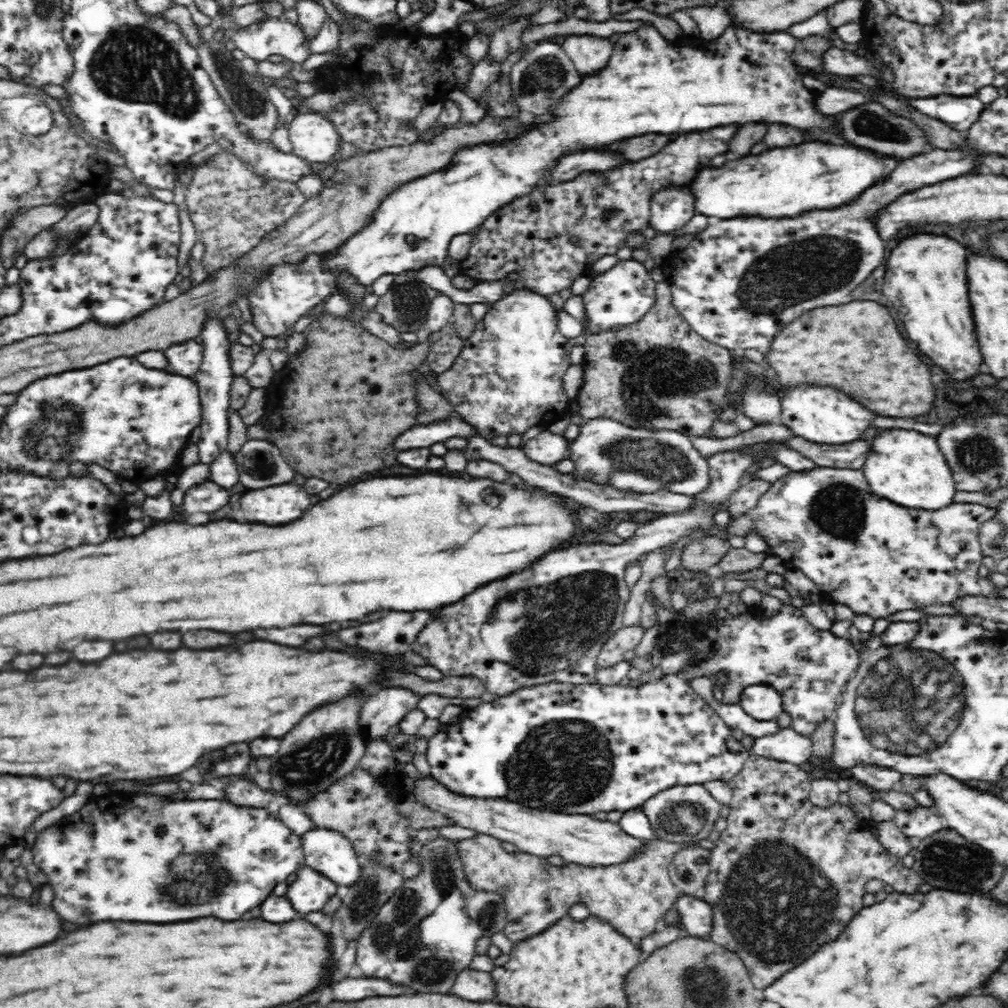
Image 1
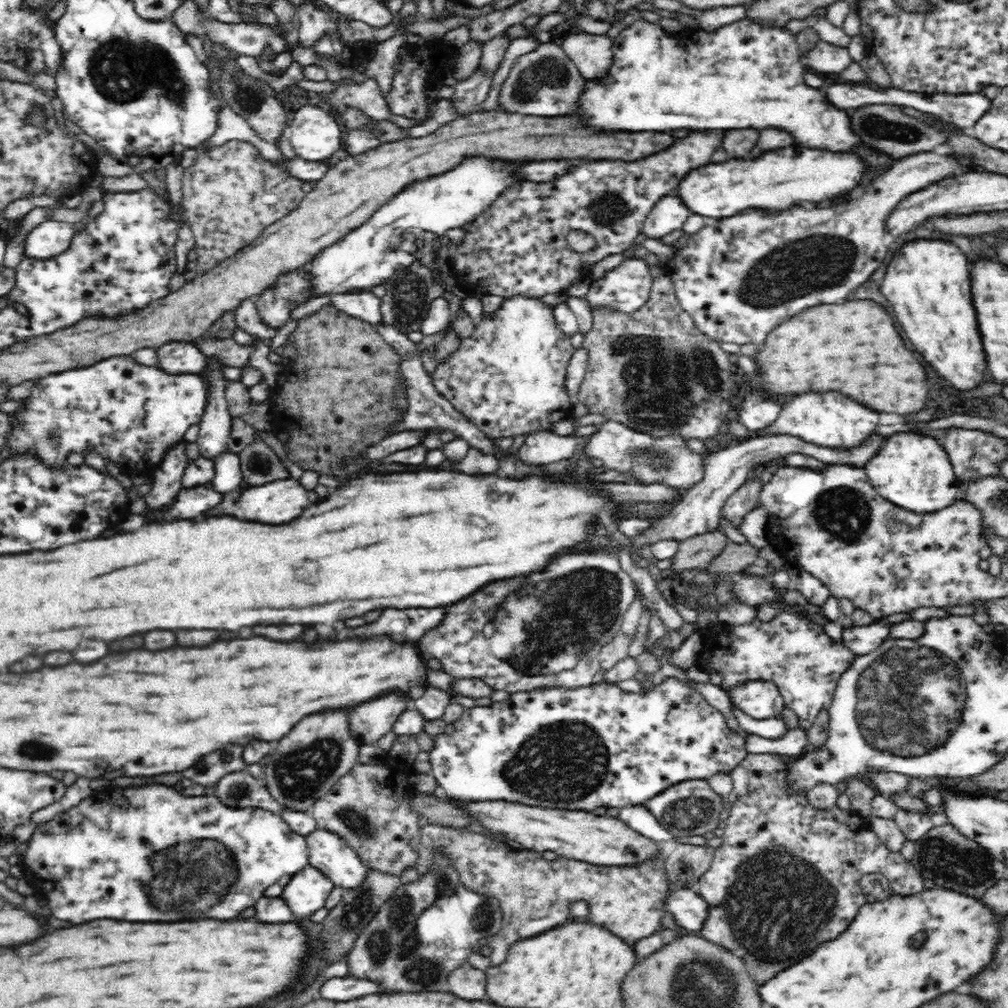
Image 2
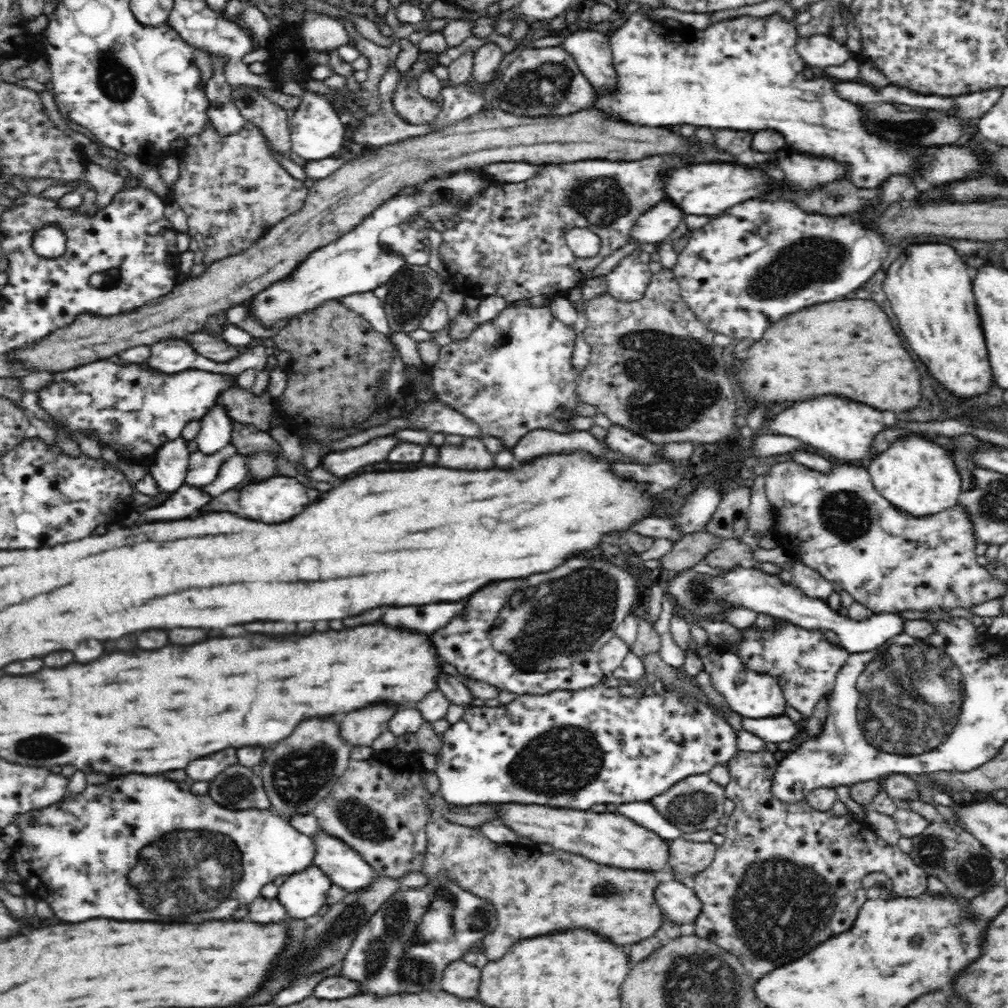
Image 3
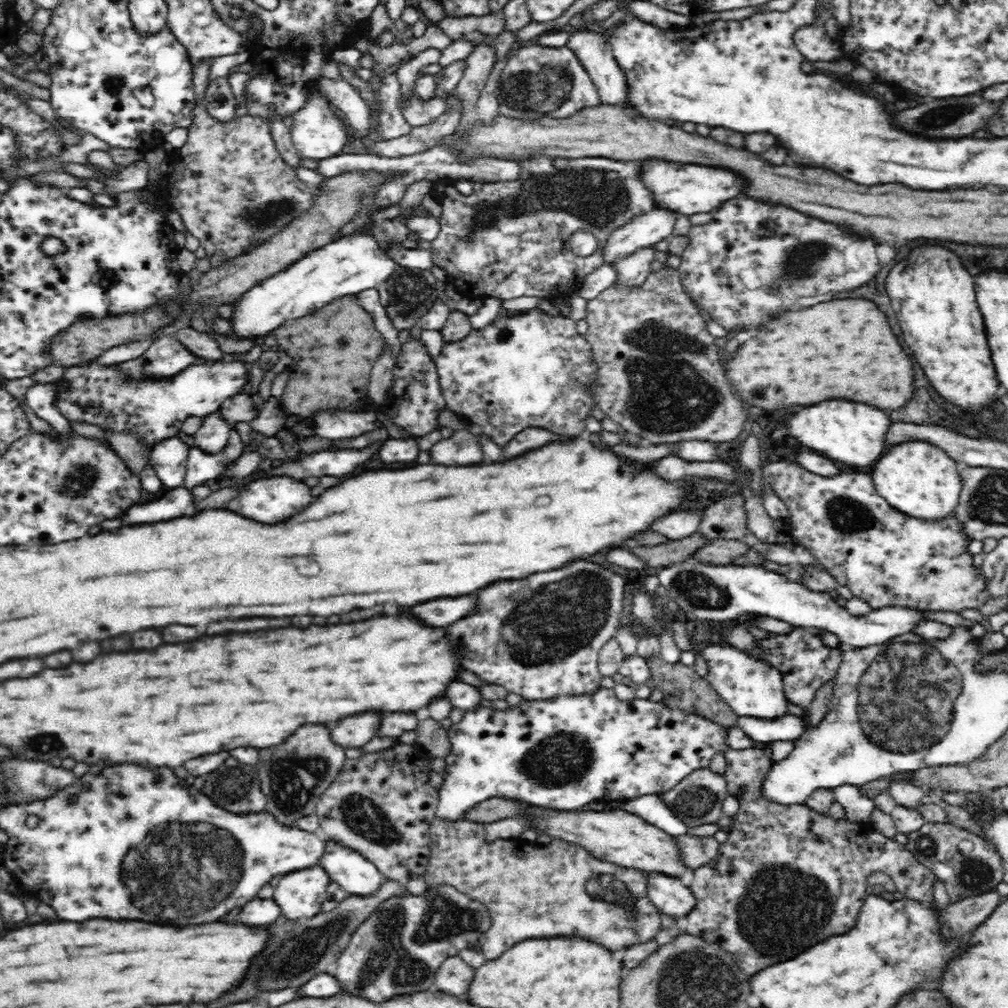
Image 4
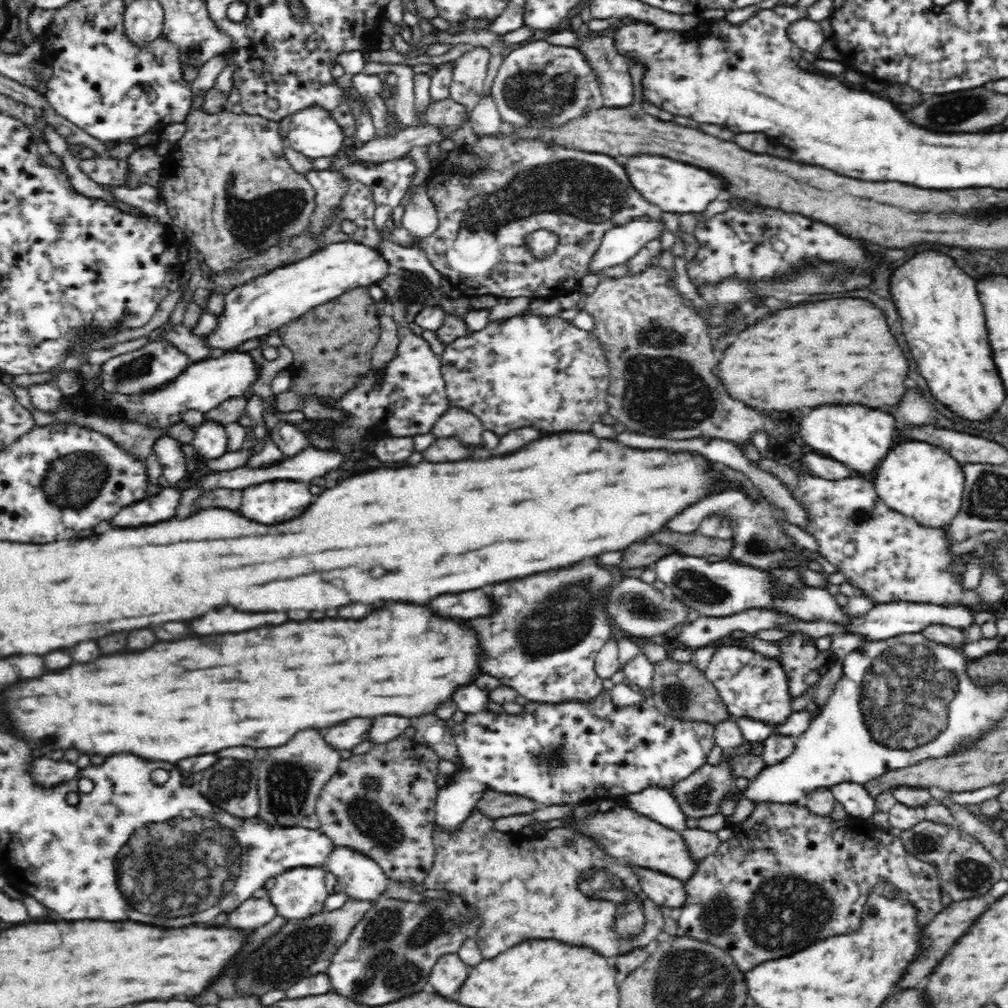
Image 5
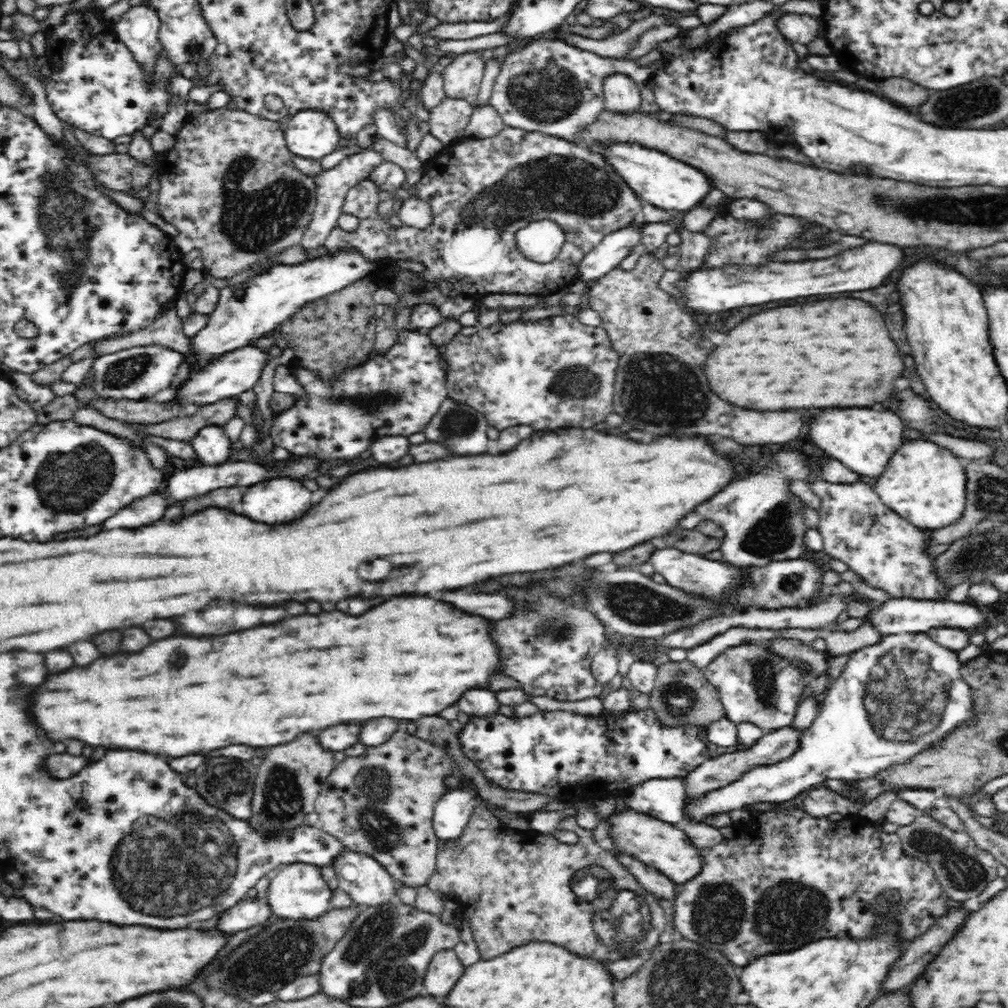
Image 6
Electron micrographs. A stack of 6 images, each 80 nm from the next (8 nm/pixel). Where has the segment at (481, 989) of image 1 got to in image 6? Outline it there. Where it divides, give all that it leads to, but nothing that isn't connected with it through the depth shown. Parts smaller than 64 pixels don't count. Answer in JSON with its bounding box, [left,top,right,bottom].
[423,948,465,1002]

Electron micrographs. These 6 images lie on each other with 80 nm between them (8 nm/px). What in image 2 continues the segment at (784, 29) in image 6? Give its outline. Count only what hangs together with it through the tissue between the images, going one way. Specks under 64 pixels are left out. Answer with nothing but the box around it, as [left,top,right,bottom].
[801,39,853,74]

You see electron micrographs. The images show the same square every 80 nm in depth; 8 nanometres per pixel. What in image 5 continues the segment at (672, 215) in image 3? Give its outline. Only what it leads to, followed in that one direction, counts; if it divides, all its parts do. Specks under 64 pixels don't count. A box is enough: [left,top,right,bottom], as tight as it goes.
[587,215,666,276]

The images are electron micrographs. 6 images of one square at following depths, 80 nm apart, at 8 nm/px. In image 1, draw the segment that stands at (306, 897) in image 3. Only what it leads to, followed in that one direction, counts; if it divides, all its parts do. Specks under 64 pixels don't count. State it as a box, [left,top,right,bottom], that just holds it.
[284,864,336,915]

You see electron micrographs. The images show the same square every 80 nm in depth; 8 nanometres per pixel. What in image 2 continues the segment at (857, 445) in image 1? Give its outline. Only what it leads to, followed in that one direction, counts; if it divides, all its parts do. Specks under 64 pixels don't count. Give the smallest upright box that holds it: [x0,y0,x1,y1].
[420,434,886,695]

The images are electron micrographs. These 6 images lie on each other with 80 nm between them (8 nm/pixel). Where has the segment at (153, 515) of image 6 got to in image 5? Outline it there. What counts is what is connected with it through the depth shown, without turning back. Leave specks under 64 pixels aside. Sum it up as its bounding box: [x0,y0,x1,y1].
[110,484,180,528]

